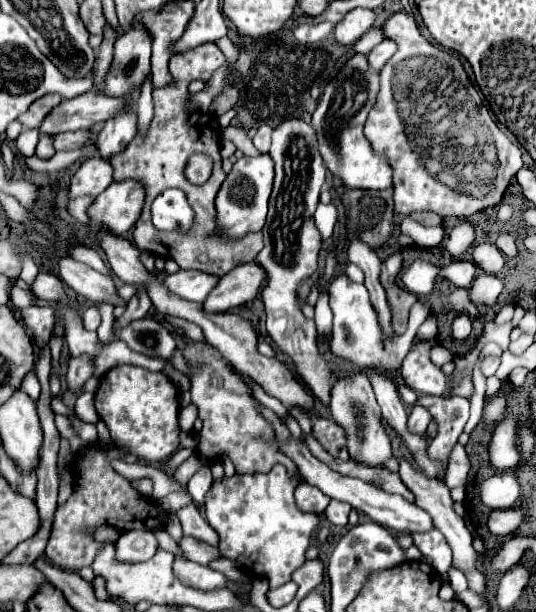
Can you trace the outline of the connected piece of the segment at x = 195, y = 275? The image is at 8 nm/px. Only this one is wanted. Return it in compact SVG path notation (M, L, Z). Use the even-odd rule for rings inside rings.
M179 270L165 278L167 288L191 302L203 302L211 290L219 284L219 276L199 272L199 270Z

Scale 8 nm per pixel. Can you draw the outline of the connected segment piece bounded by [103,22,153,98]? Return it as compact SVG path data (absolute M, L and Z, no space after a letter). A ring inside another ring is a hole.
M141 22L123 34L115 42L115 66L111 68L111 78L107 78L107 90L103 94L119 98L127 86L135 86L143 74L149 74L151 46L151 34Z

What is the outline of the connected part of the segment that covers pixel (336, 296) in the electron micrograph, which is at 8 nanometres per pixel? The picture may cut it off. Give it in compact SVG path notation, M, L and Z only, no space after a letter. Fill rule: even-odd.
M339 276L333 280L331 288L329 288L329 306L333 310L333 334L331 334L331 352L349 360L351 364L355 364L361 370L397 370L407 354L407 350L411 348L413 336L423 324L423 320L429 314L429 306L415 302L411 307L410 319L408 322L408 330L403 336L395 336L395 342L391 342L391 346L383 346L383 334L379 330L377 318L375 318L375 310L371 308L369 302L369 294L367 288L363 284L355 284L351 282L347 276ZM427 308L427 310L425 310Z

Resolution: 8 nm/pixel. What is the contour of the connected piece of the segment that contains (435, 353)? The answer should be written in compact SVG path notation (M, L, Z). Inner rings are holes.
M435 346L435 350L431 350L431 360L437 364L437 366L443 366L445 362L451 362L453 360L453 354L449 350L445 350L443 346Z

